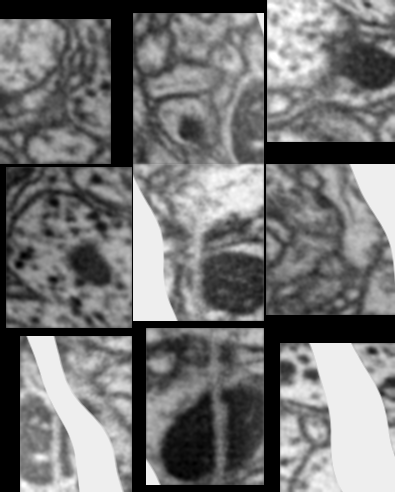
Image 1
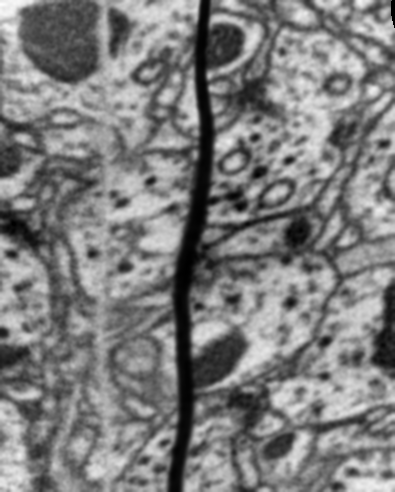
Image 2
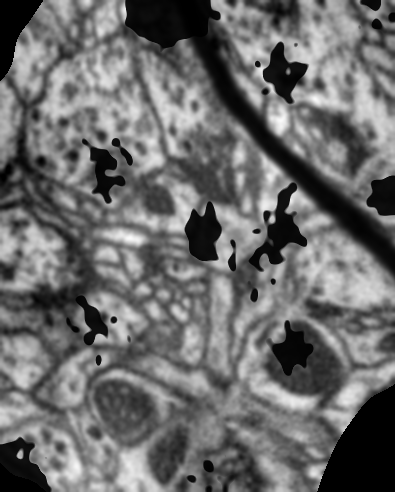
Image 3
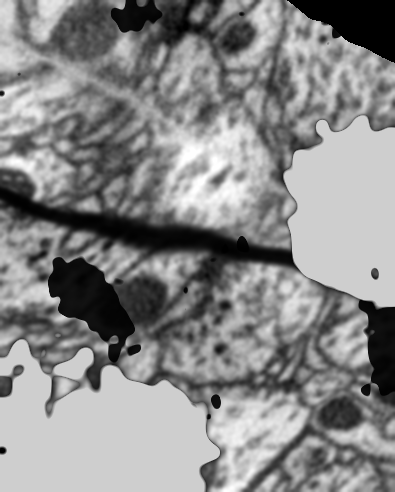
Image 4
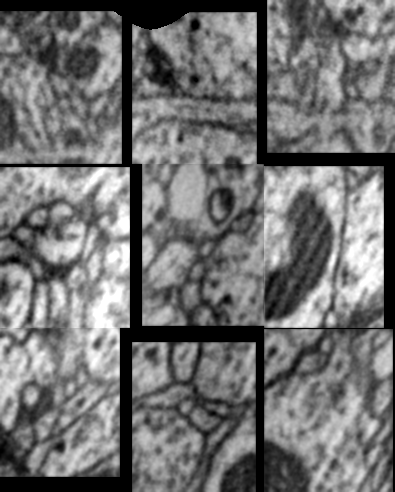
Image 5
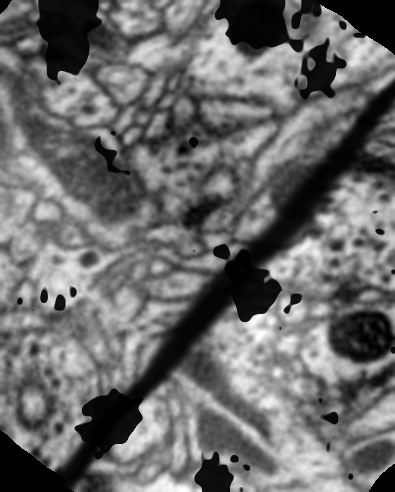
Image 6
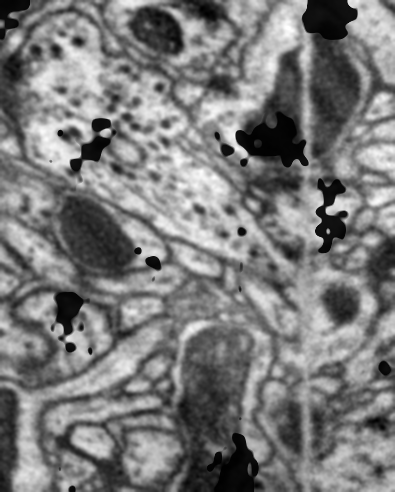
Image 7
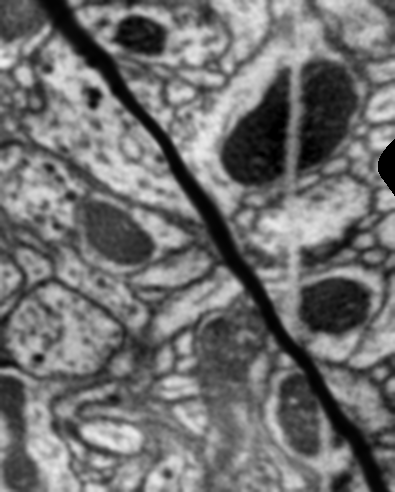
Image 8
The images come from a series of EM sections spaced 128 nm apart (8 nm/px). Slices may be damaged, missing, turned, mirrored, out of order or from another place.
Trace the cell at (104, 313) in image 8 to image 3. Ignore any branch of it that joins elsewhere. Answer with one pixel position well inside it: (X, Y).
(9, 252)

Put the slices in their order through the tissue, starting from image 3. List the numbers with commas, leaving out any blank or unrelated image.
3, 1, 8, 7, 6, 4, 2, 5

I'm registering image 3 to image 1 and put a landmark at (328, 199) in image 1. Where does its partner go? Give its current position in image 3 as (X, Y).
(255, 211)

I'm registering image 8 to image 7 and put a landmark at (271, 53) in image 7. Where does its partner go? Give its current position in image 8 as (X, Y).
(261, 60)

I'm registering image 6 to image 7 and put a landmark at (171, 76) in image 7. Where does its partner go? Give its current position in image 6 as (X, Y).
(320, 317)

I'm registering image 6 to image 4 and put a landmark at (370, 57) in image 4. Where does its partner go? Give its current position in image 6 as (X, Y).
(16, 423)

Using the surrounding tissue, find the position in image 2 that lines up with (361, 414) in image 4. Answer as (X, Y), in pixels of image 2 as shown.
(262, 478)

